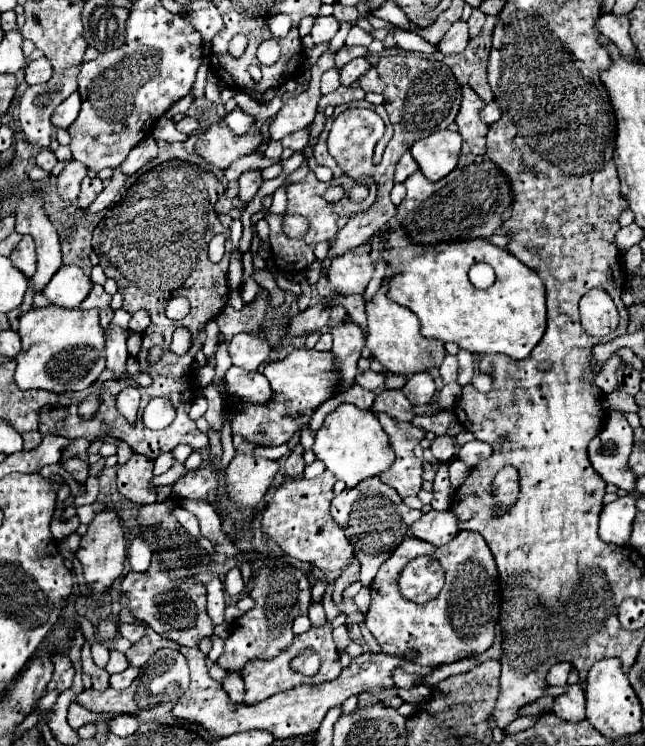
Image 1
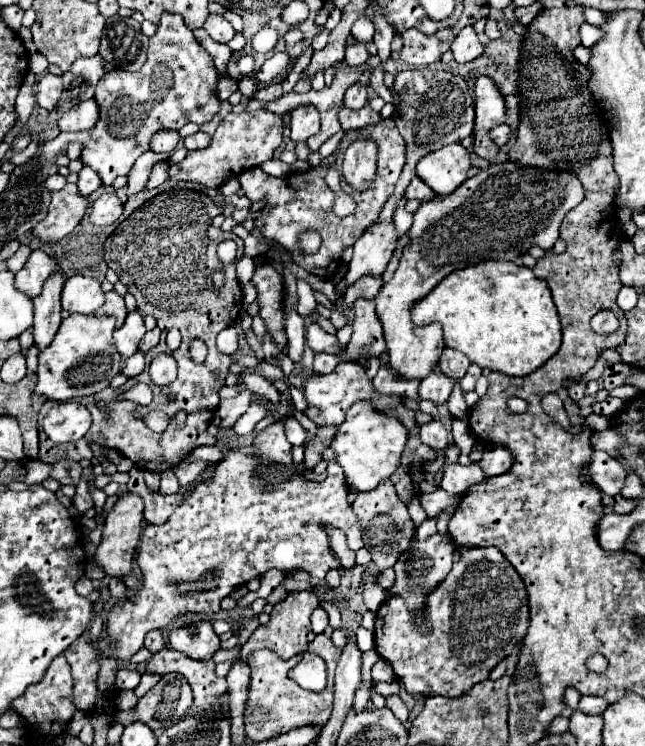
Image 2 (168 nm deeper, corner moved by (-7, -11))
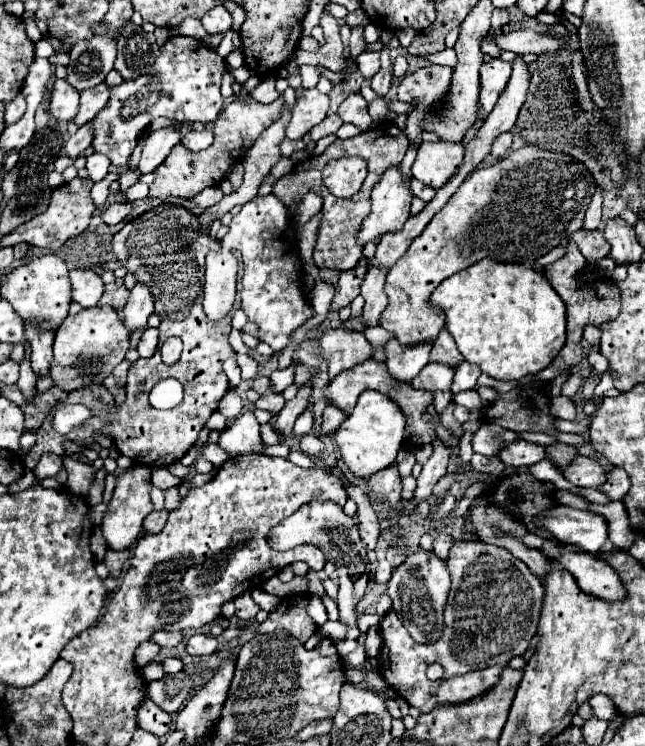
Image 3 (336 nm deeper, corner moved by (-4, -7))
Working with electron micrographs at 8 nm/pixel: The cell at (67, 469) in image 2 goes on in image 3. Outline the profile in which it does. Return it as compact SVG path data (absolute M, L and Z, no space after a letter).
M42 454L38 464L36 464L36 468L34 468L34 474L36 474L36 478L48 478L48 476L56 476L60 468L62 468L60 456L56 456L56 454Z

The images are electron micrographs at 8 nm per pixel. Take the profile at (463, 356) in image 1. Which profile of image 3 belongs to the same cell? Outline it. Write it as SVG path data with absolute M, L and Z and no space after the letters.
M460 362L456 366L456 374L454 374L454 382L450 386L452 394L456 392L462 392L462 390L472 390L478 382L478 376L480 376L480 368L476 364L470 364L470 362Z

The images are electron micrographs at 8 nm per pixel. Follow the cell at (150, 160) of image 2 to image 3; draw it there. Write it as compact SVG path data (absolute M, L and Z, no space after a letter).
M172 124L168 128L162 128L162 130L148 134L148 140L144 142L142 158L138 164L142 174L154 172L162 164L162 160L170 154L170 150L180 142L180 138L182 138L180 128L182 128L182 124Z

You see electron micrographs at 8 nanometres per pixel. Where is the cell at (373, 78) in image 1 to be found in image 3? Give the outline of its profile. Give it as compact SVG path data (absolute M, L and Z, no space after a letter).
M364 50L358 58L358 70L364 74L366 80L370 80L380 70L380 54L372 50Z

